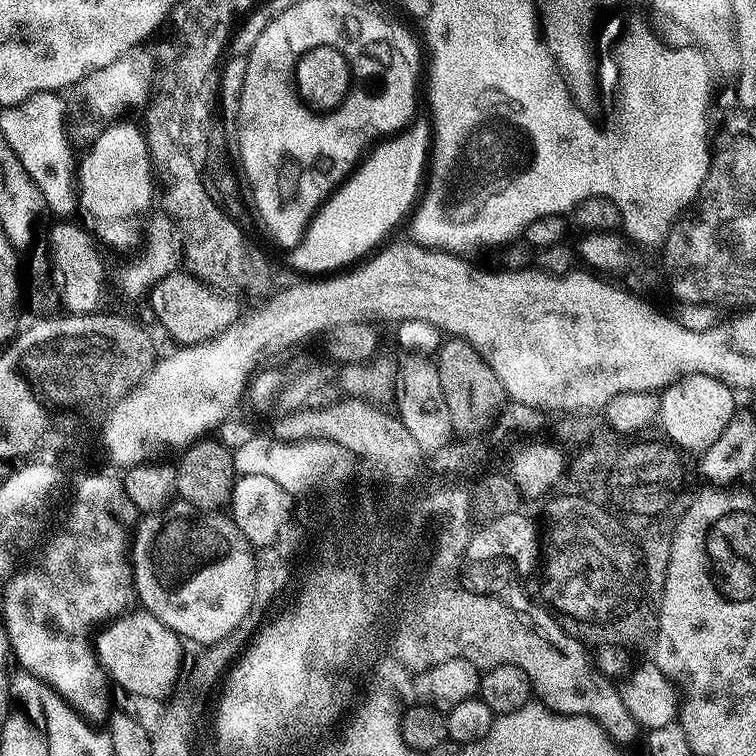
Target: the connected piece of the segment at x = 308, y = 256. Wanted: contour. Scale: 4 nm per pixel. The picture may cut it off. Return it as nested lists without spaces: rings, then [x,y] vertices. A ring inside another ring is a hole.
[[[422,118],[420,122],[416,122],[416,126],[402,126],[402,128],[404,130],[390,130],[388,135],[378,134],[370,142],[366,142],[366,150],[360,150],[352,159],[352,176],[348,188],[338,198],[322,196],[320,201],[317,201],[316,208],[306,214],[306,230],[298,232],[294,246],[286,250],[289,262],[298,271],[312,272],[308,274],[328,274],[359,261],[381,243],[379,240],[403,218],[404,211],[406,216],[409,209],[417,203],[418,193],[426,176],[426,161],[430,156],[432,121],[430,118]]]

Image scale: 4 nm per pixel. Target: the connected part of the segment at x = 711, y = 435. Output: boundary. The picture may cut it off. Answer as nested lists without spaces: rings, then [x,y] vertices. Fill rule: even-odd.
[[[681,376],[674,381],[671,386],[663,389],[660,396],[660,415],[658,417],[659,427],[664,427],[664,432],[669,441],[678,447],[687,449],[701,449],[709,447],[714,442],[718,442],[718,434],[726,430],[726,426],[732,421],[732,417],[737,415],[736,400],[733,389],[709,376]]]

